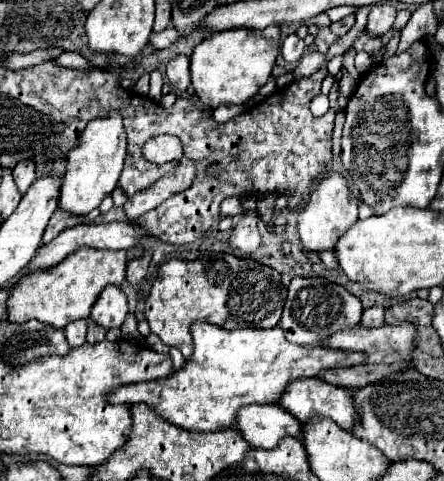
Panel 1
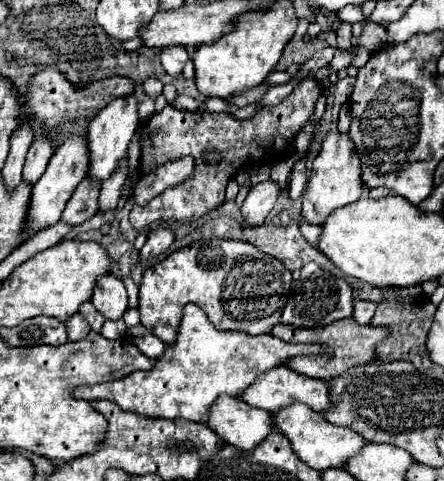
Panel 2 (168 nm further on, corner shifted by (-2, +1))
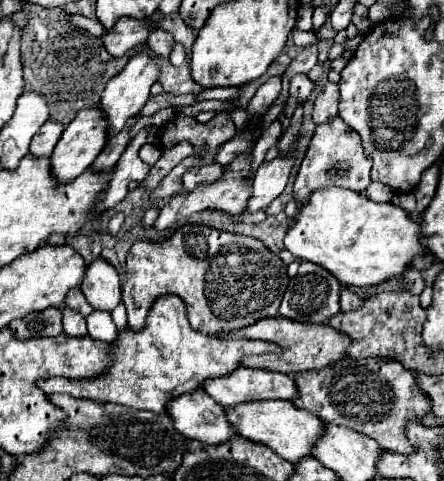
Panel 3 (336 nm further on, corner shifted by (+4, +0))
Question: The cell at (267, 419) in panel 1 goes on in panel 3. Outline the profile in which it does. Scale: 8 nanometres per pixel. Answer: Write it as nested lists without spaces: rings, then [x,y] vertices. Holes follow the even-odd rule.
[[[204,390],[174,398],[168,414],[180,434],[204,444],[222,444],[238,434],[226,418],[226,408],[214,402]]]

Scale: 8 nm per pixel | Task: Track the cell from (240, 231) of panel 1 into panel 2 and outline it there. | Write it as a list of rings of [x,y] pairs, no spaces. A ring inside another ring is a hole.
[[[270,179],[254,185],[242,205],[242,217],[244,217],[246,225],[250,225],[250,227],[262,225],[264,219],[268,217],[270,209],[274,207],[278,195],[280,195],[280,185]]]

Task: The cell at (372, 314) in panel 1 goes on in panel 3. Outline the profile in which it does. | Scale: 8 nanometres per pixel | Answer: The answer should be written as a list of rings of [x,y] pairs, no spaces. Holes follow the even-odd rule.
[[[344,288],[340,292],[340,308],[342,312],[350,312],[350,310],[358,310],[358,306],[362,306],[362,298],[358,298],[354,292],[350,292],[348,288]]]

